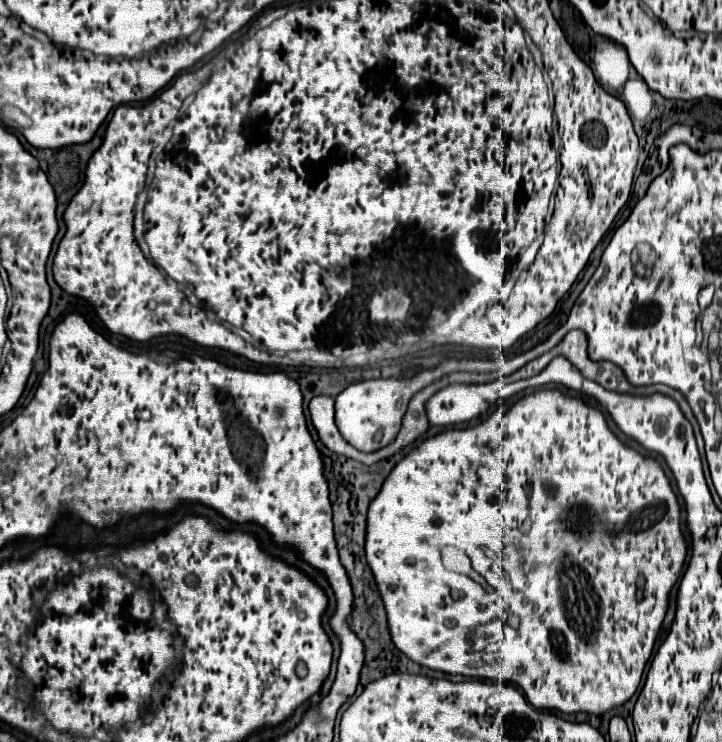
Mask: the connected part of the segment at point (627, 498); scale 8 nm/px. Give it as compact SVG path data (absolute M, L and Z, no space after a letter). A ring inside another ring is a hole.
M539 390L519 398L509 410L504 410L504 404L500 401L493 414L485 416L479 424L450 428L437 436L425 438L405 458L401 458L391 474L383 480L379 494L369 504L365 556L385 604L391 640L405 656L409 656L409 660L445 674L515 684L539 710L559 710L563 714L587 712L601 716L611 708L625 704L639 688L645 664L651 658L657 634L669 608L669 592L679 580L687 558L687 542L681 532L679 500L661 464L625 446L609 430L601 410L589 408L589 404L581 398L563 394L559 390ZM455 546L501 548L493 562L493 570L499 570L499 574L505 576L495 582L499 586L493 588L479 572L475 572L471 558Z

